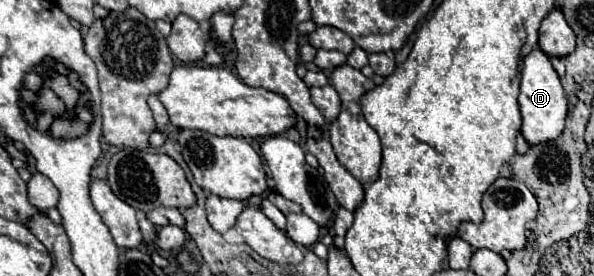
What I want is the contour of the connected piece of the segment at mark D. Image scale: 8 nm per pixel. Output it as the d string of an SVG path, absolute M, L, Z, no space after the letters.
M535 48L523 58L521 68L521 84L519 84L519 112L523 116L521 134L525 140L533 144L541 144L553 138L559 138L565 128L565 116L567 116L567 98L561 86L561 80L551 64L551 58L541 50Z

